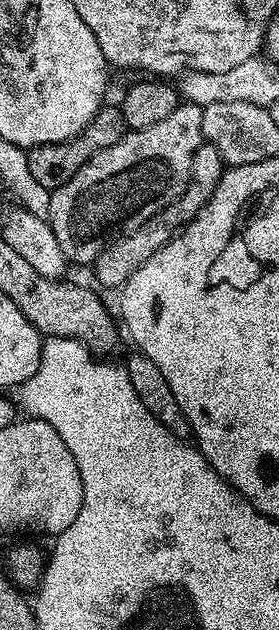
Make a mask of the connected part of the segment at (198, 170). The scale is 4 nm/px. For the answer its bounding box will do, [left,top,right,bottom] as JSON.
[91,144,227,288]

